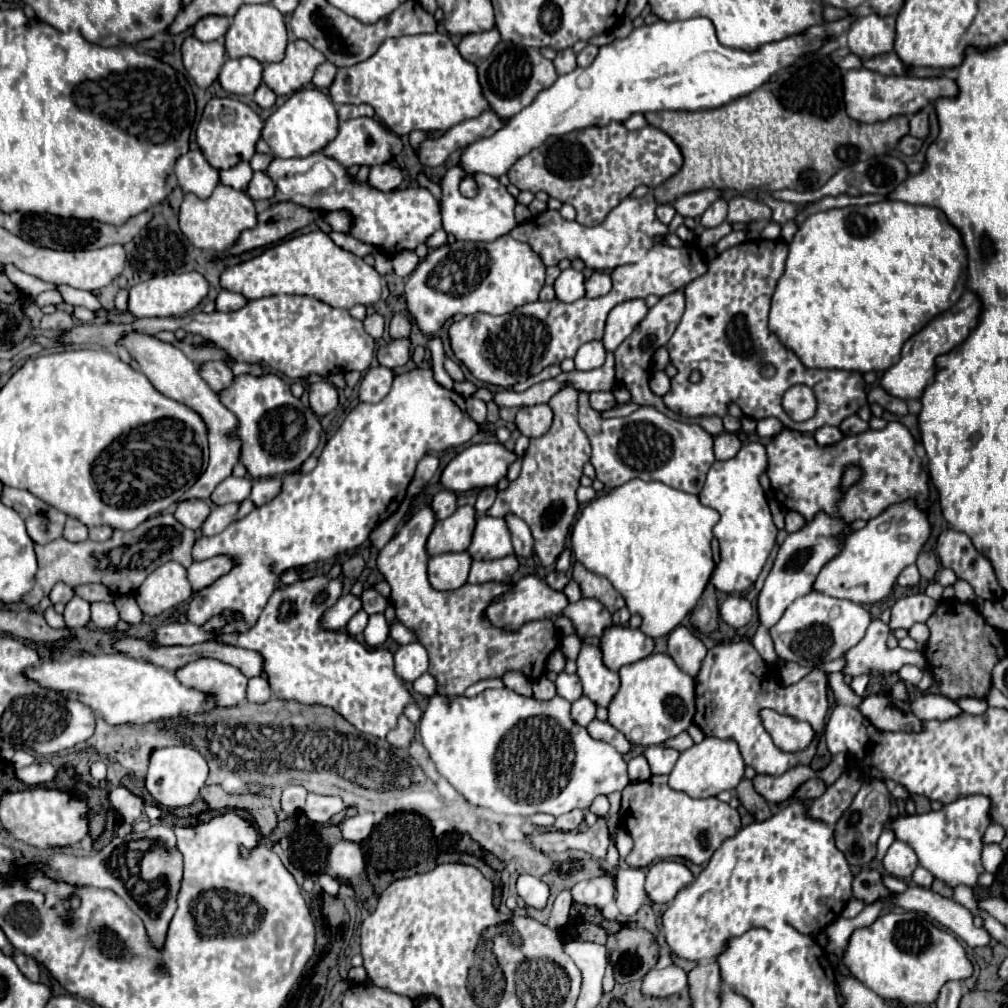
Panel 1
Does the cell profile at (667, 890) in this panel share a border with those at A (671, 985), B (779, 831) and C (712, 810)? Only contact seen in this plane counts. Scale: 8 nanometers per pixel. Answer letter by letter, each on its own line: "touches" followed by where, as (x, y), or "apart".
A: apart
B: touches (681, 889)
C: touches (663, 859)

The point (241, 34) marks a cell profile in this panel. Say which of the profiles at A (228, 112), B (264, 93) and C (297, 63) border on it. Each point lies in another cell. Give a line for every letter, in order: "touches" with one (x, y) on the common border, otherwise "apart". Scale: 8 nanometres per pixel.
A: apart
B: apart
C: touches (283, 55)

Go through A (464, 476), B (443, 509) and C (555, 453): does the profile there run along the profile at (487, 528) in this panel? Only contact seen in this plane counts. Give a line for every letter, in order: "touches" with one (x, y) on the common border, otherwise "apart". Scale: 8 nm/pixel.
A: apart
B: apart
C: touches (494, 516)

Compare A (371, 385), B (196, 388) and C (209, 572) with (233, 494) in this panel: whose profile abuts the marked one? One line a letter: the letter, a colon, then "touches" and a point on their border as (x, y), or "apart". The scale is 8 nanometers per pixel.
A: apart
B: touches (216, 486)
C: apart

